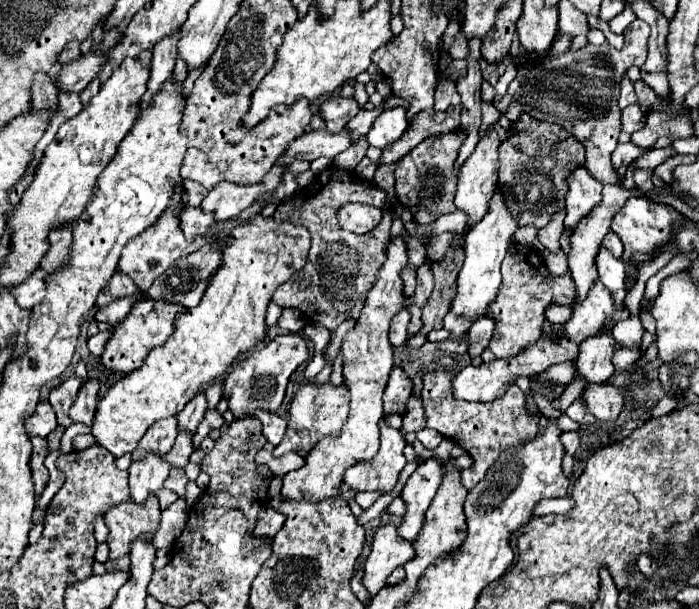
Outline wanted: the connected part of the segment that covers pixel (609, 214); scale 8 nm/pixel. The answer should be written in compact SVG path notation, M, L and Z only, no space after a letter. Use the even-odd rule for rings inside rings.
M604 186L604 192L602 192L602 202L598 204L598 208L594 208L582 222L580 226L574 230L574 234L570 236L570 242L572 242L572 250L570 250L570 256L568 256L568 266L570 266L570 272L572 272L572 280L576 284L576 298L582 300L588 296L590 288L594 286L594 282L598 280L598 272L594 268L594 256L598 256L598 248L602 248L602 240L606 238L606 234L610 232L610 226L612 226L612 220L614 220L614 214L622 208L622 204L634 196L634 192L628 192L628 190L622 190L622 186Z

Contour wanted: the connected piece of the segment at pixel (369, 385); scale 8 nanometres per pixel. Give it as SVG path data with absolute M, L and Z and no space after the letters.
M396 236L386 246L386 264L382 264L382 268L378 272L378 280L376 280L374 288L370 290L370 294L366 298L362 316L356 320L354 330L344 338L344 344L342 344L344 380L346 380L346 386L350 390L350 414L348 414L348 420L346 420L340 436L320 440L318 446L310 452L310 456L306 456L306 464L302 468L292 470L292 472L288 472L284 476L284 486L282 486L282 498L284 500L310 500L310 504L316 504L316 502L322 502L326 498L334 498L334 496L340 494L342 476L344 476L346 468L350 468L350 466L354 466L354 464L358 464L362 460L372 460L378 454L378 444L380 444L378 422L384 418L382 394L384 394L384 388L388 384L390 370L394 366L394 352L392 352L392 344L388 340L388 326L390 326L390 320L396 316L396 312L402 310L404 304L406 304L404 282L400 278L400 272L402 272L402 268L406 268L406 264L408 264L406 242L400 236Z

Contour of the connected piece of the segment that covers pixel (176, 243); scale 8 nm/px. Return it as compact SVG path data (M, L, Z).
M178 186L178 188L176 188L176 196L174 196L174 200L172 200L172 204L170 204L170 210L166 210L154 226L150 226L146 232L142 232L142 234L136 236L134 240L130 240L130 244L126 244L126 248L122 250L118 270L120 270L122 274L130 276L130 280L134 280L134 284L136 284L142 292L146 292L146 288L150 288L150 284L152 284L166 268L170 268L170 264L174 264L178 258L188 256L188 254L192 254L194 250L198 250L198 248L204 246L204 240L200 240L200 238L198 238L196 242L188 244L186 238L184 238L184 234L182 234L182 230L180 230L180 226L178 226L178 220L174 218L174 210L178 208L176 204L180 204L182 194L184 194L184 190Z

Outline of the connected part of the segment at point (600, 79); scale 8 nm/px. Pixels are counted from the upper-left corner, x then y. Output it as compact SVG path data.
M634 20L624 30L624 48L616 50L610 44L588 44L578 52L564 52L562 56L548 58L536 68L520 70L510 84L506 96L496 96L494 104L512 122L526 110L532 116L548 122L558 122L572 132L586 146L586 168L600 184L618 184L616 170L610 162L610 154L616 150L620 134L620 80L630 66L642 66L648 52L650 26L642 20Z

